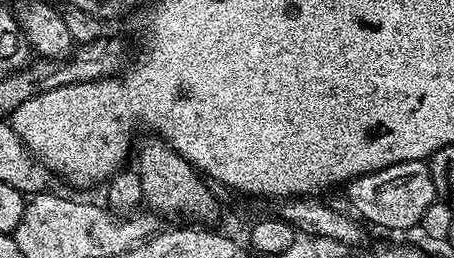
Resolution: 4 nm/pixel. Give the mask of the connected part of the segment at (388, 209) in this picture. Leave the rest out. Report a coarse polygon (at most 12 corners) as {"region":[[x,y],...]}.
{"region":[[427,161],[347,182],[351,212],[380,229],[419,226],[438,200]]}

